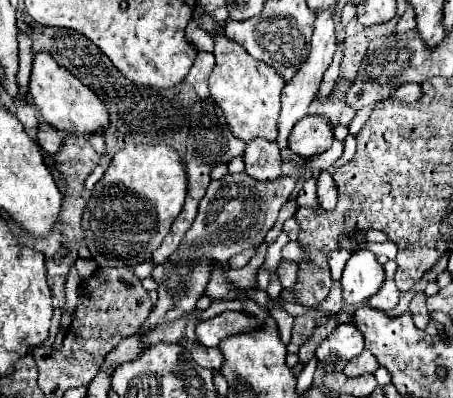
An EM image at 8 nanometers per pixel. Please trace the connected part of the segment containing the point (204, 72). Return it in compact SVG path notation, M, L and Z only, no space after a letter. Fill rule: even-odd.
M198 51L186 81L196 89L200 99L206 99L210 95L208 93L208 77L210 77L212 69L214 69L214 55L206 53L206 51Z

